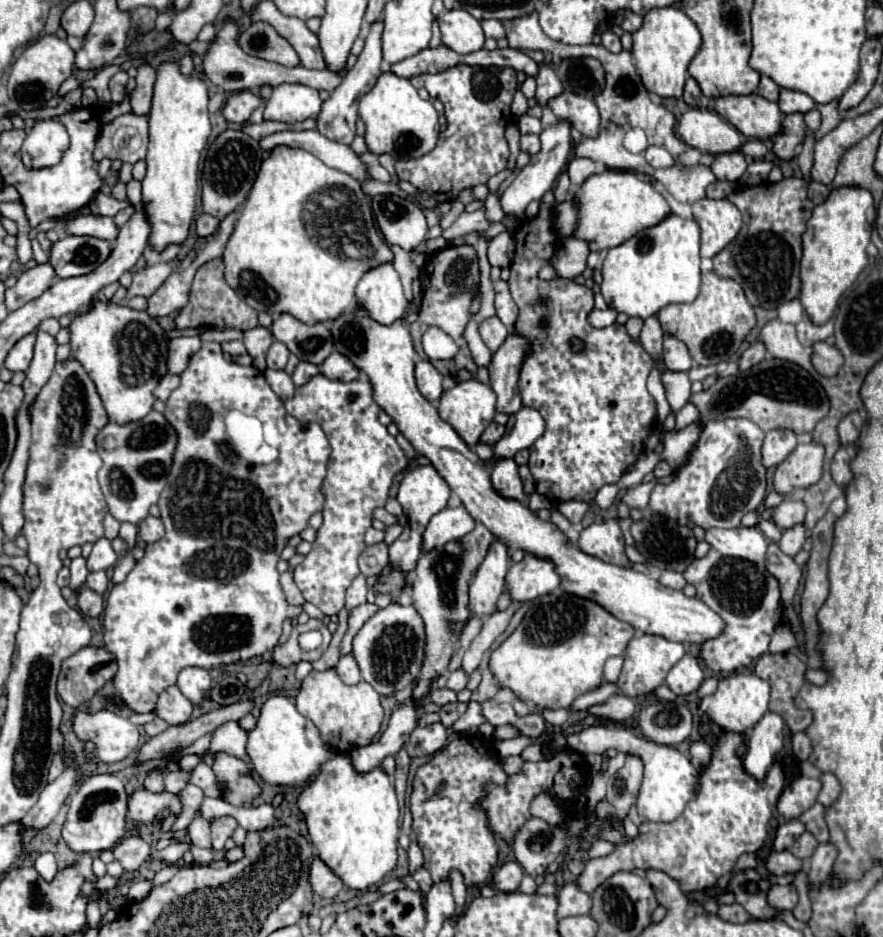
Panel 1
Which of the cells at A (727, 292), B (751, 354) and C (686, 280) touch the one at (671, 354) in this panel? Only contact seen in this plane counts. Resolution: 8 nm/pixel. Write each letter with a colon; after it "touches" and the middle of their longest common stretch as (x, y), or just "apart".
A: touches (683, 343)
B: apart
C: apart

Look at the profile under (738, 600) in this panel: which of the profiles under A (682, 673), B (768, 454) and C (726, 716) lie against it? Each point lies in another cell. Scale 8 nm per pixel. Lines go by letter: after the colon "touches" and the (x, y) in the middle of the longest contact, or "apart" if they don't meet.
A: touches (701, 661)
B: apart
C: touches (736, 671)

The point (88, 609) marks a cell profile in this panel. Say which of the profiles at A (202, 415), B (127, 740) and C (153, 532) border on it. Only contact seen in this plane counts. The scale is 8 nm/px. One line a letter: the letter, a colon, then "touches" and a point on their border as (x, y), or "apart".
A: touches (103, 608)
B: apart
C: apart

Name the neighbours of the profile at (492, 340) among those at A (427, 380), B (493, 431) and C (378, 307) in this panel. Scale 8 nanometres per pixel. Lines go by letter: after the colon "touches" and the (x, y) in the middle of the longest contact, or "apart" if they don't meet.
A: apart
B: apart
C: apart

